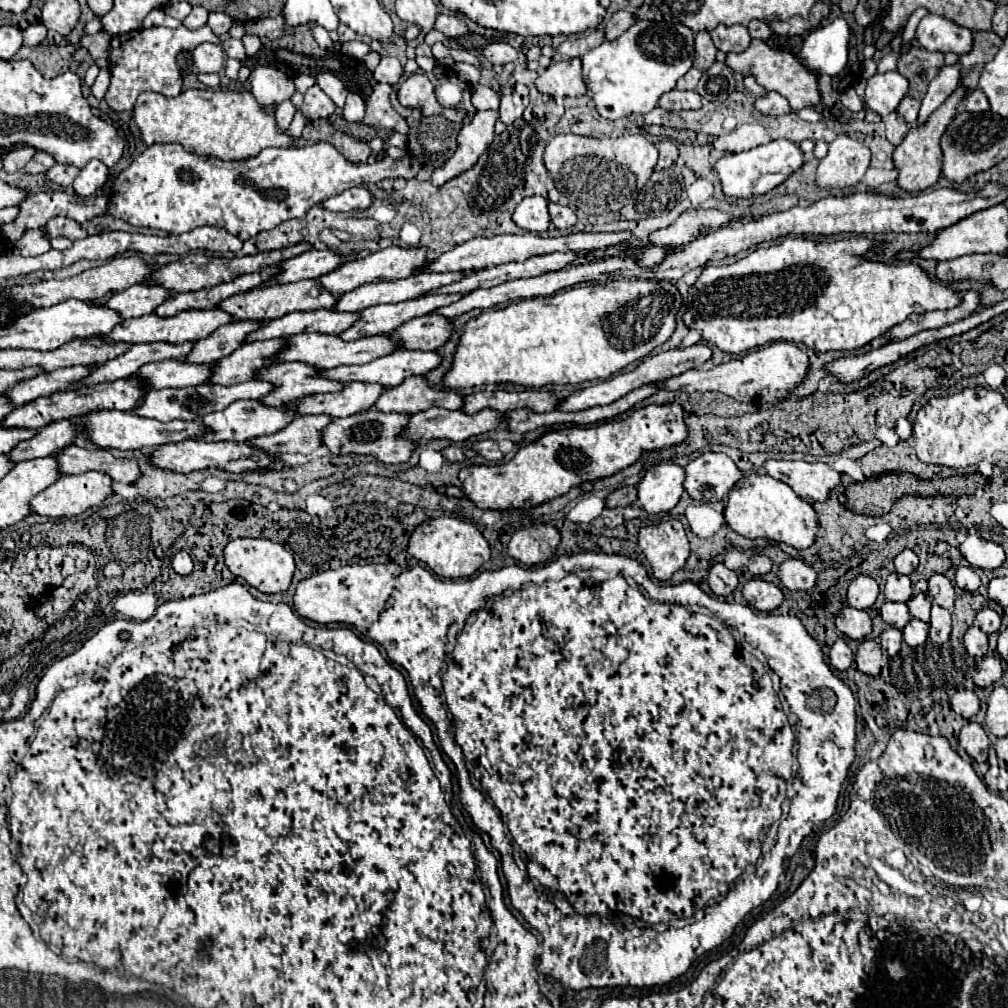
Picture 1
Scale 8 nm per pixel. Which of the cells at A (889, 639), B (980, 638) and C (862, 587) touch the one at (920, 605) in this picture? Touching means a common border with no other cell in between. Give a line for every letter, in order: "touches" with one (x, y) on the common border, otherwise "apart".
A: apart
B: apart
C: apart

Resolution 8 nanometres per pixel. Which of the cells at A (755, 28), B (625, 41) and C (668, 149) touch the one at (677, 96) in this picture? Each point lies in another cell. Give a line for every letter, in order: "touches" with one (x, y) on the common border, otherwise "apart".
A: apart
B: touches (663, 94)
C: apart

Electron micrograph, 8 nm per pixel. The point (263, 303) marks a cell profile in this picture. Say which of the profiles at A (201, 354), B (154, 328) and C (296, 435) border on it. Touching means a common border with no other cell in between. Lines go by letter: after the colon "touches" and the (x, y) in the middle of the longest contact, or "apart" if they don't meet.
A: touches (250, 319)
B: touches (227, 312)
C: apart

